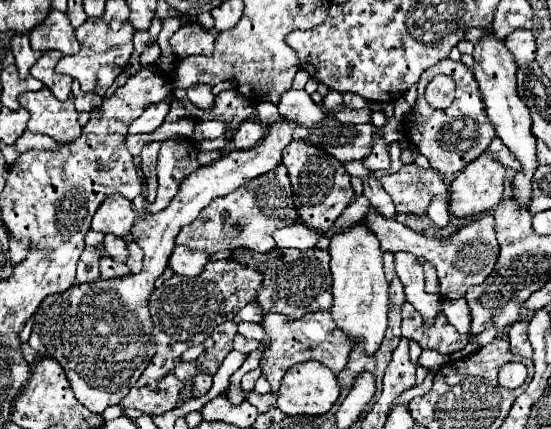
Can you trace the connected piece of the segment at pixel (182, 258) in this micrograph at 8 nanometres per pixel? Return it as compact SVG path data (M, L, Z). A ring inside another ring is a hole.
M175 245L173 253L169 257L169 267L177 275L195 277L203 271L207 261L209 261L209 255L205 251L195 251L195 249L187 249L183 245Z

